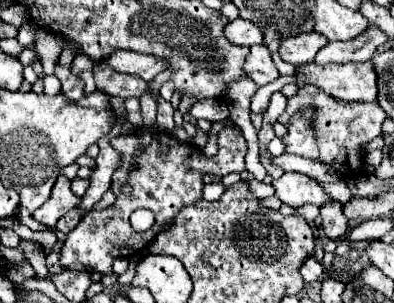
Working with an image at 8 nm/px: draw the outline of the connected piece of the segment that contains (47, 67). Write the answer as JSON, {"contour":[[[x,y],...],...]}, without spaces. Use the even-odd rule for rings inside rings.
{"contour":[[[38,28],[34,42],[36,42],[34,50],[40,56],[44,74],[52,74],[54,72],[54,64],[60,58],[60,52],[62,52],[62,38],[58,34],[46,30],[46,28]]]}

